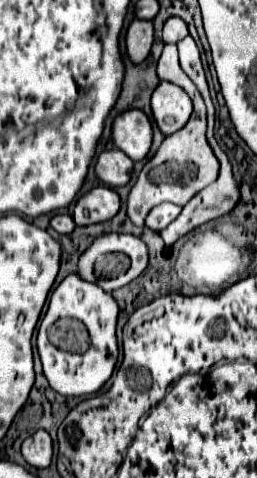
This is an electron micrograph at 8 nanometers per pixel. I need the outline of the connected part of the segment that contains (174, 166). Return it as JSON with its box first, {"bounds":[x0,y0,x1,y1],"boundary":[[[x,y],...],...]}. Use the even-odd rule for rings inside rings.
{"bounds":[128,36,228,226],"boundary":[[[186,36],[182,42],[178,42],[178,50],[176,50],[174,44],[166,44],[164,46],[164,52],[162,52],[162,56],[158,60],[158,76],[160,76],[160,80],[168,80],[172,84],[182,86],[190,94],[192,102],[194,102],[194,112],[192,112],[188,124],[182,130],[178,130],[178,132],[174,132],[174,134],[164,138],[160,150],[154,154],[152,160],[146,162],[144,170],[140,172],[138,182],[130,190],[130,196],[128,196],[128,216],[132,218],[132,222],[136,226],[144,226],[144,220],[150,214],[150,210],[154,206],[162,204],[162,202],[174,202],[178,206],[188,204],[202,188],[210,186],[218,178],[218,170],[222,166],[226,166],[226,160],[228,160],[224,150],[214,140],[212,132],[210,132],[210,144],[212,144],[214,152],[212,152],[212,148],[210,148],[210,144],[206,140],[206,106],[204,106],[202,96],[208,98],[210,94],[208,94],[208,84],[206,84],[204,68],[202,68],[202,62],[200,62],[200,50],[198,50],[198,46],[196,46],[192,36]],[[178,52],[180,52],[180,62],[178,62]],[[198,90],[200,90],[202,96],[198,94]]]}

